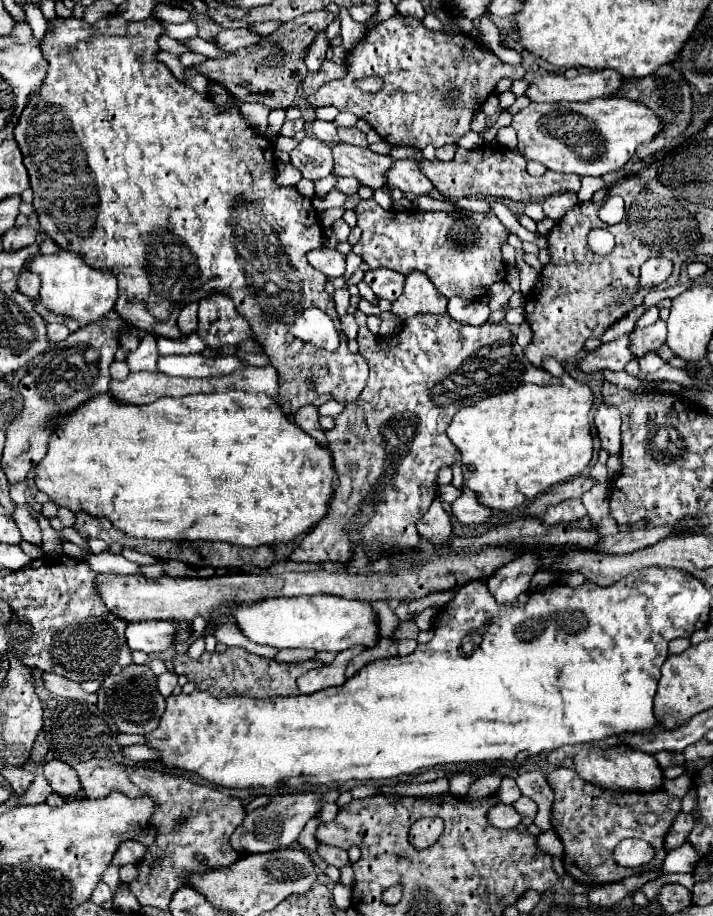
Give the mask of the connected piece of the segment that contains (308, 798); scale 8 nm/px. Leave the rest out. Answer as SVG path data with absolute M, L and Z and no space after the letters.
M296 792L270 798L270 804L246 814L246 820L236 828L232 834L232 848L240 854L258 854L258 852L272 852L278 846L288 846L296 842L298 834L306 826L306 822L318 814L320 808L320 794L314 792Z

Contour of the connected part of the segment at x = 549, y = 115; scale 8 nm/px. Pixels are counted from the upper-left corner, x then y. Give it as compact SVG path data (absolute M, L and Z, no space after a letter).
M620 96L596 98L588 102L528 104L512 118L512 126L518 132L518 152L526 160L542 162L548 170L554 172L572 172L578 176L604 176L622 168L630 160L638 144L654 140L654 136L662 130L662 122L648 106Z

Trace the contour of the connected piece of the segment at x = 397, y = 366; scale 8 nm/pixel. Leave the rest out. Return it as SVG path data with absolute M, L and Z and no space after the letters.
M356 312L356 322L360 324L360 330L358 330L358 344L360 344L360 354L364 356L364 360L368 362L368 368L370 368L370 376L368 376L368 384L366 388L360 392L360 396L346 404L346 408L342 410L342 414L336 416L336 428L334 430L328 430L326 436L330 440L330 450L332 450L332 458L334 458L334 468L336 468L336 474L338 474L338 486L334 490L334 500L332 500L332 506L330 506L330 514L320 520L316 524L316 528L302 540L300 548L292 554L292 560L296 562L352 562L352 548L350 548L350 542L356 542L364 538L364 550L368 552L370 560L372 562L382 562L382 570L386 570L390 566L390 558L388 556L378 556L378 548L414 548L418 542L420 542L420 536L418 536L418 530L416 530L416 520L420 518L420 512L428 510L428 504L436 498L436 490L438 490L438 470L442 466L452 466L454 462L460 460L460 452L458 448L452 444L452 442L444 442L444 432L448 428L448 424L452 422L452 416L464 406L464 404L472 404L472 402L478 402L486 396L492 396L492 394L500 394L500 392L506 392L506 390L514 390L522 384L560 384L560 378L548 374L546 370L540 370L536 368L534 364L528 364L522 348L518 346L514 334L510 332L508 326L504 324L494 324L494 322L486 322L486 324L480 324L480 326L468 326L468 324L458 324L456 320L450 318L450 314L446 316L430 316L430 314L418 314L418 316L412 316L404 322L402 330L396 334L396 336L374 336L368 328L366 328L366 322L364 322L364 312Z

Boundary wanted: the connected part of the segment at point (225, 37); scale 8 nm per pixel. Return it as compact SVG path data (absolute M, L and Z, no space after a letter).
M242 28L242 30L222 30L216 34L214 38L214 44L226 52L236 52L238 48L244 48L244 46L250 46L250 44L256 44L262 36L256 36L252 34L250 30Z

